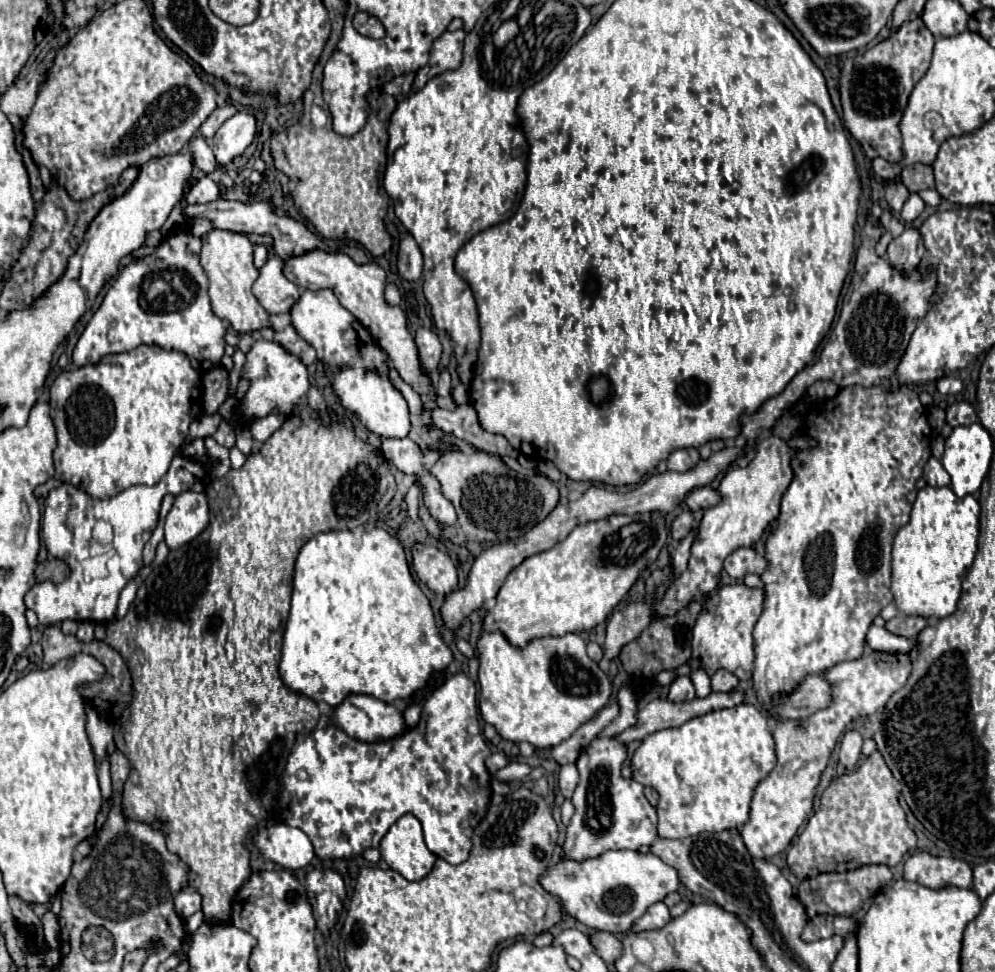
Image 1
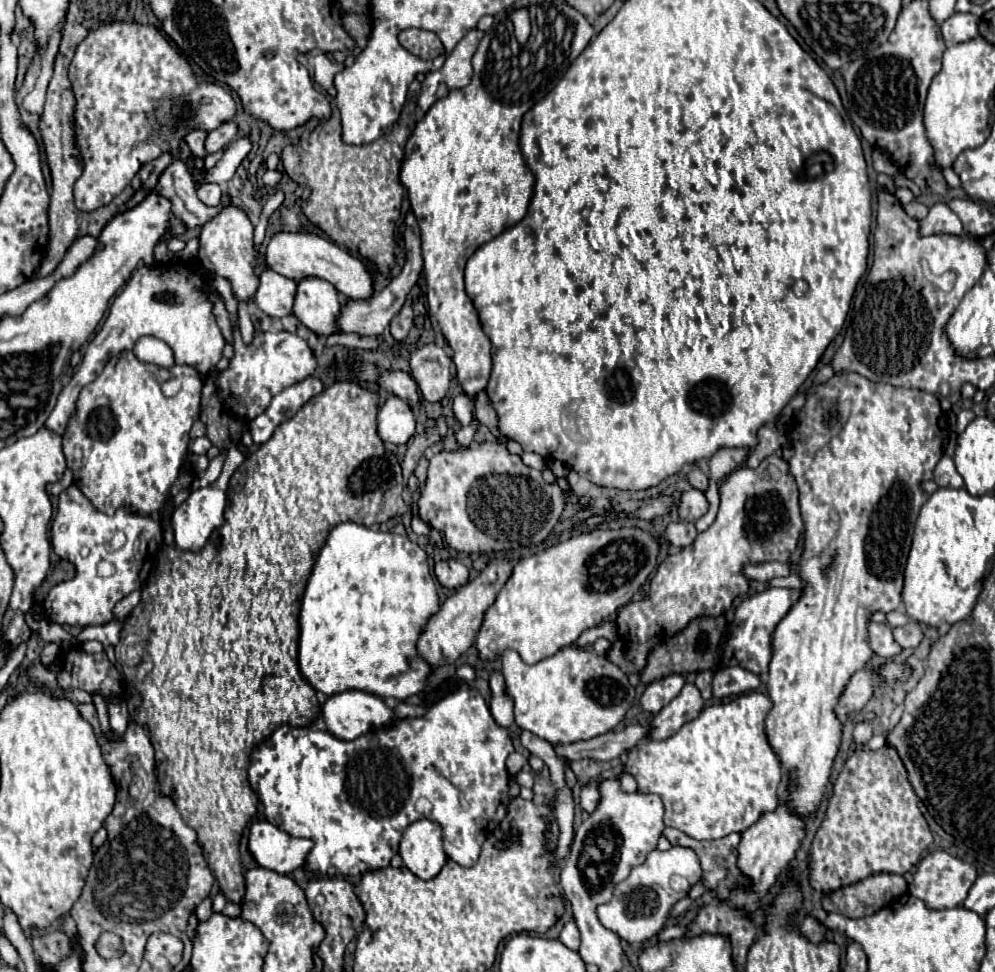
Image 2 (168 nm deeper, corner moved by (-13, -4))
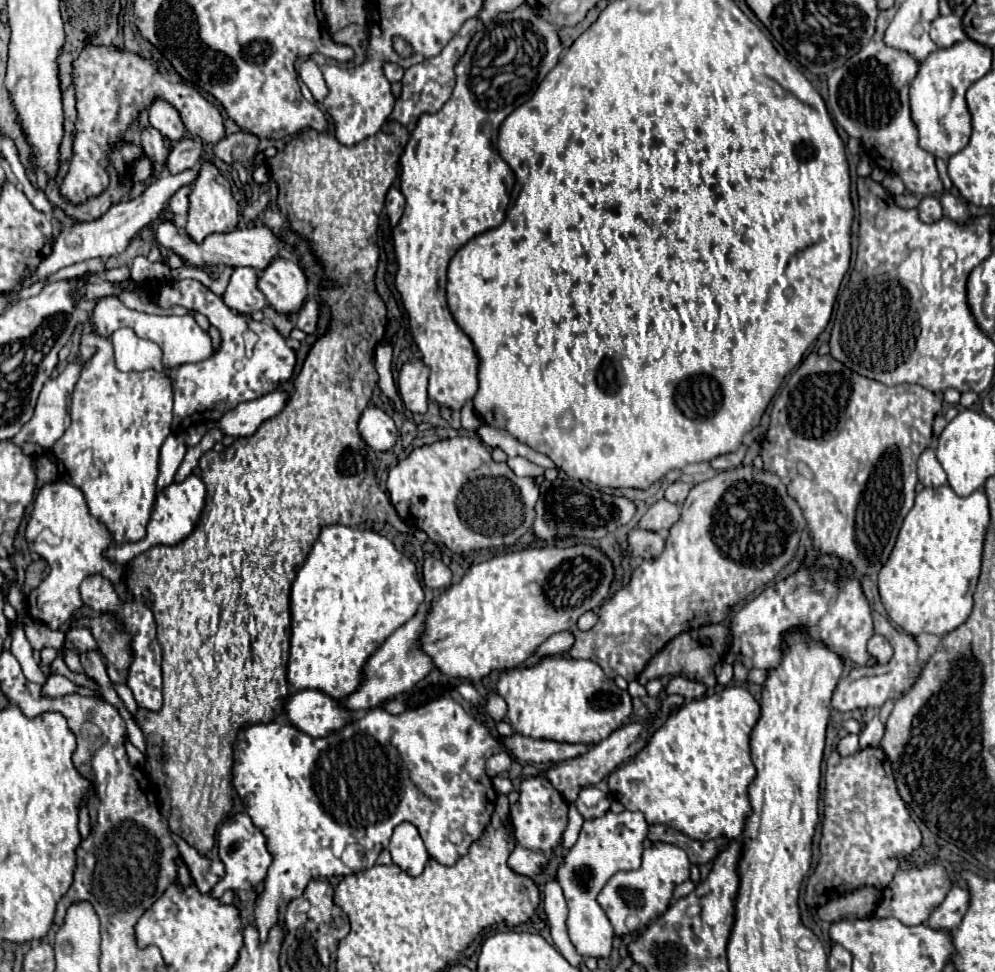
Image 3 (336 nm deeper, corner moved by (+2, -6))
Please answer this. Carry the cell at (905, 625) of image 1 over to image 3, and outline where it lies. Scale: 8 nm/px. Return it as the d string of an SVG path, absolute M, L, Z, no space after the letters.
M874 634L870 640L868 640L868 652L876 658L876 662L878 664L884 664L884 662L888 662L890 658L892 658L892 644L884 638L884 636L880 636L880 634Z

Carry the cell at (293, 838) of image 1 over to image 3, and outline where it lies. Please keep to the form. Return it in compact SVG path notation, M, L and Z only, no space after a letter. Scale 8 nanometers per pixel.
M232 814L224 820L218 834L218 856L226 866L226 876L212 888L212 898L222 898L226 890L250 890L258 886L274 860L266 848L266 836L252 824L248 814Z

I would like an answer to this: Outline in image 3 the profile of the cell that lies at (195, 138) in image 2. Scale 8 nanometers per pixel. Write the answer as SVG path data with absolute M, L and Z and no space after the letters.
M154 100L148 114L150 114L150 124L156 130L160 130L160 134L170 142L178 142L186 136L186 128L180 120L180 114L168 102Z

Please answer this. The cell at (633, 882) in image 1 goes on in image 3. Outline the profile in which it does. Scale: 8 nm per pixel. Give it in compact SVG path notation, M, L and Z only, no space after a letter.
M654 842L650 848L646 848L642 854L642 866L638 870L616 872L608 880L604 890L598 894L598 904L606 912L610 924L614 928L614 936L622 938L622 936L630 934L630 930L626 926L628 916L638 916L642 926L658 920L668 910L674 888L678 884L686 882L688 876L690 876L688 854L682 848L678 848L674 844L666 844L666 842Z

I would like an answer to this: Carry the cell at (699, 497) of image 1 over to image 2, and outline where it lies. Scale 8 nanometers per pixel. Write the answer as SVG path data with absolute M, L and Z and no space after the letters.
M687 490L681 494L679 502L677 502L677 510L679 510L679 518L685 522L695 522L699 520L705 512L707 512L709 504L703 492L699 490Z

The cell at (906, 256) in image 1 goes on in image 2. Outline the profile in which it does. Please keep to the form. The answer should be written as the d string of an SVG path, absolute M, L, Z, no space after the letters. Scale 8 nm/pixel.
M943 202L935 204L927 218L921 220L921 234L927 236L927 234L961 234L963 232L963 224L961 220L957 218L957 214Z

